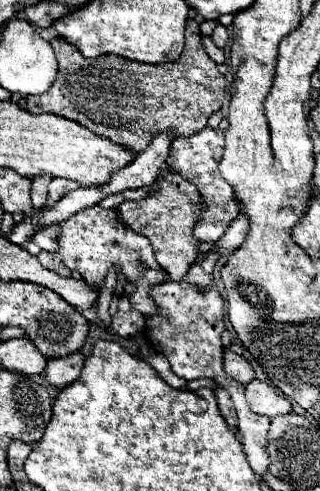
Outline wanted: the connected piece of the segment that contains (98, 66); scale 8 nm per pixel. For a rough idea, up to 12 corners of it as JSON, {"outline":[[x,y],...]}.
{"outline":[[187,20],[175,64],[83,58],[63,38],[53,86],[27,96],[143,152],[161,130],[191,136],[225,78]]}

